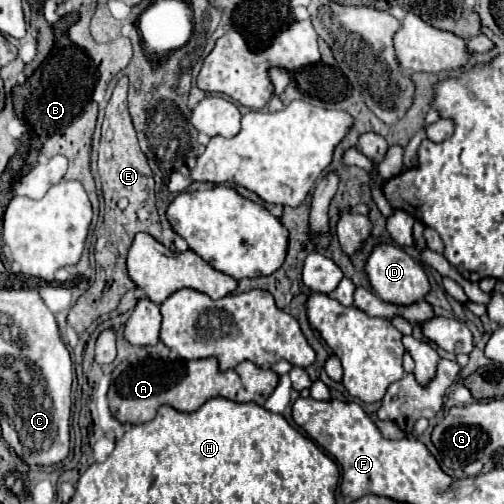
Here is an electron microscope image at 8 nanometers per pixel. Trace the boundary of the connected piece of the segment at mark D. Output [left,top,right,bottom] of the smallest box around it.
[365,244,431,306]

